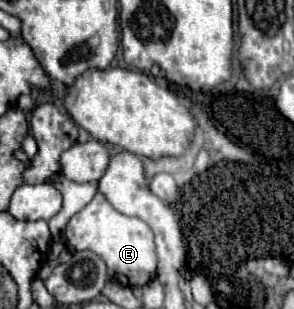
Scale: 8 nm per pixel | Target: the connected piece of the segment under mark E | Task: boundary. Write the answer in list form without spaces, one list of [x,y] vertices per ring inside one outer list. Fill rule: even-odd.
[[[97,193],[85,209],[81,209],[77,215],[69,219],[63,237],[67,249],[93,251],[95,255],[99,255],[109,267],[109,277],[127,287],[147,285],[155,277],[157,255],[153,239],[153,231],[145,221],[121,215],[101,193]]]

